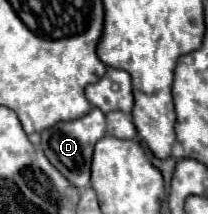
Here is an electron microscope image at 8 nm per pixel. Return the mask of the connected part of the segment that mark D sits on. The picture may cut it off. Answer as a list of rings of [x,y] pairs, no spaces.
[[[93,108],[89,114],[69,120],[69,122],[59,122],[53,128],[47,128],[41,132],[41,148],[49,162],[77,188],[89,186],[91,178],[91,156],[93,156],[93,146],[97,140],[105,136],[105,114],[99,108]]]

